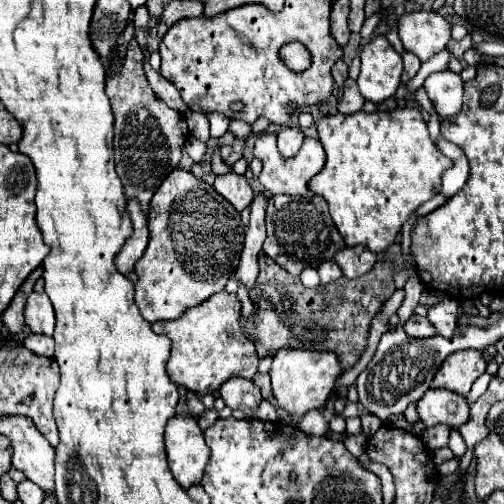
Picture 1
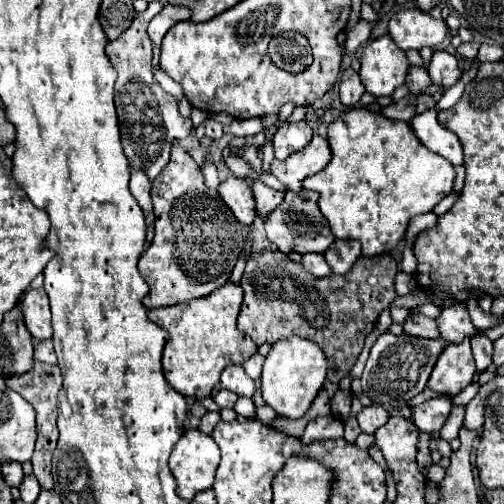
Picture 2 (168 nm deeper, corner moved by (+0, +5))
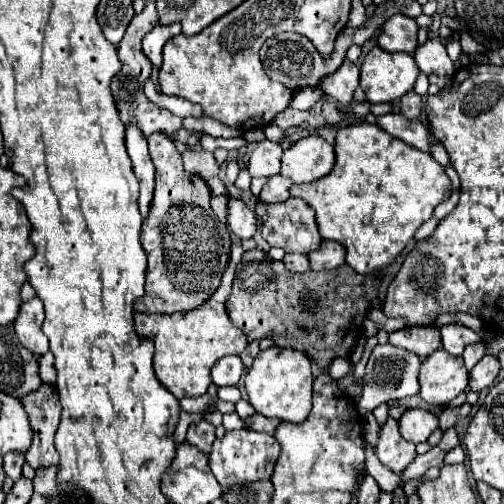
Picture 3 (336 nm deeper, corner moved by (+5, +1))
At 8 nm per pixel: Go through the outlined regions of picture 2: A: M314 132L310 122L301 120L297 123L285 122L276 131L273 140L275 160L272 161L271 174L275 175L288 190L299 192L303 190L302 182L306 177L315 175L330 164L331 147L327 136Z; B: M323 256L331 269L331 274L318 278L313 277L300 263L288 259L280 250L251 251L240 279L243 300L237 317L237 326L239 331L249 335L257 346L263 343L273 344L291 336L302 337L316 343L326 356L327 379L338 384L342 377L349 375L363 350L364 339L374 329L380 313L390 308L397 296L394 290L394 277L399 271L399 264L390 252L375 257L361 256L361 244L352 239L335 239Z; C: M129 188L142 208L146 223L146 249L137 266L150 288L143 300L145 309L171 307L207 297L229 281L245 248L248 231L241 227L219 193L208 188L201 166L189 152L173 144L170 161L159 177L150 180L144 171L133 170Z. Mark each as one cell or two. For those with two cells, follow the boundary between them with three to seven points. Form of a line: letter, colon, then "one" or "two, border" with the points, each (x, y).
A: two, border (314, 132), (307, 143), (301, 148), (292, 152), (283, 160), (275, 160)
B: two, border (361, 256), (345, 273), (331, 274)
C: two, border (151, 180), (150, 197), (154, 216), (154, 232), (146, 249)

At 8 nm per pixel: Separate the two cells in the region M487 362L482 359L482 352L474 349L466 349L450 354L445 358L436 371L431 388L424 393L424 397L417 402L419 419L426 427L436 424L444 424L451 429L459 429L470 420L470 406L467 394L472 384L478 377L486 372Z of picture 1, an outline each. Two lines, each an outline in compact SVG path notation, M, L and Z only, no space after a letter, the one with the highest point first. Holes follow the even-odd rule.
M466 349L450 354L436 371L431 387L467 395L472 384L486 372L482 352Z
M431 387L417 402L417 412L426 427L444 424L451 429L459 429L470 420L470 406L467 395Z

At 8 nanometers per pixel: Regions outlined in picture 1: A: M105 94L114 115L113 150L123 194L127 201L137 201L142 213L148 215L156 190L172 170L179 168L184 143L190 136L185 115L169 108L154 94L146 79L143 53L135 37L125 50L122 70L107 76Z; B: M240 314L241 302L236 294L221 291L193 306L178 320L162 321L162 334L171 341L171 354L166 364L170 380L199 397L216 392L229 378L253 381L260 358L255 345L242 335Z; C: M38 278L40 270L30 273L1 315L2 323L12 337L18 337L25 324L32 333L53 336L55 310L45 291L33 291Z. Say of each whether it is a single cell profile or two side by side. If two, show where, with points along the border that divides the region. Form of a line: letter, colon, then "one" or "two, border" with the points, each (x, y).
A: one
B: one
C: two, border (32, 290), (25, 299), (22, 312), (25, 323)

